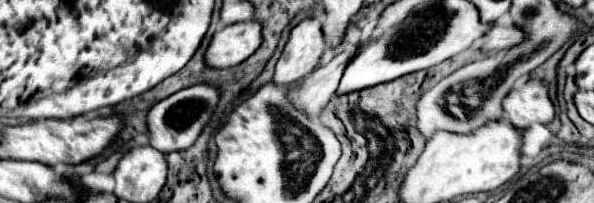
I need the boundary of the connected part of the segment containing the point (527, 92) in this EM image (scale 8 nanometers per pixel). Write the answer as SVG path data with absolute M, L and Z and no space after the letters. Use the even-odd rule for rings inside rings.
M528 79L524 85L520 85L510 95L506 95L506 99L504 99L504 115L506 115L510 125L516 125L516 129L524 131L532 123L550 123L554 119L554 105L548 99L548 91L542 85L542 81Z

